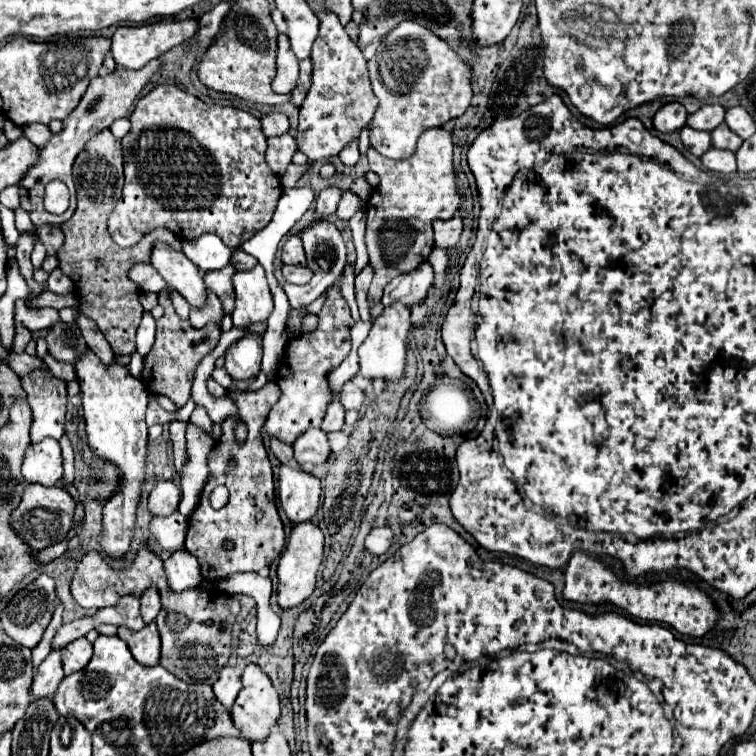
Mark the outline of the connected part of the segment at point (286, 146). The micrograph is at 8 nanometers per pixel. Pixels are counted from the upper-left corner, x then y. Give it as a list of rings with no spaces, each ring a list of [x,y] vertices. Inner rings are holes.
[[[290,134],[268,138],[268,150],[266,150],[268,166],[282,178],[284,170],[292,162],[292,156],[296,150],[298,150],[298,144]]]

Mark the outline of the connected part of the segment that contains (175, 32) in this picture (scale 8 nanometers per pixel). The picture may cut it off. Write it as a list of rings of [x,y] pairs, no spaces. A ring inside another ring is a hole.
[[[170,20],[170,22],[156,22],[156,24],[146,24],[146,26],[122,26],[114,32],[112,36],[112,56],[118,66],[130,68],[130,70],[140,70],[144,68],[150,60],[162,56],[170,48],[190,40],[196,34],[196,20]]]

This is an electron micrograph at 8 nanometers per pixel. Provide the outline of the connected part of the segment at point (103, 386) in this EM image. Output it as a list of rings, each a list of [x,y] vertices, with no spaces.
[[[92,350],[80,356],[74,364],[76,378],[80,384],[84,420],[86,420],[86,434],[88,444],[96,452],[96,456],[114,462],[122,472],[122,486],[120,490],[104,502],[104,528],[100,536],[102,548],[112,556],[120,558],[128,552],[130,538],[134,534],[134,520],[136,520],[136,506],[140,498],[140,488],[144,482],[144,468],[146,468],[146,442],[148,442],[148,426],[144,422],[144,412],[148,404],[148,390],[146,386],[132,378],[128,366],[118,364],[102,364]]]

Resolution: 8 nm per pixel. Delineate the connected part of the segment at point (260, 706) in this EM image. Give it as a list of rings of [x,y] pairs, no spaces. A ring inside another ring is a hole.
[[[248,664],[242,674],[242,690],[232,706],[232,720],[236,728],[240,728],[242,738],[260,740],[268,736],[268,728],[272,728],[278,722],[278,718],[280,718],[280,698],[278,698],[276,688],[272,686],[270,678],[262,672],[260,666]]]

